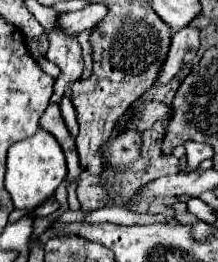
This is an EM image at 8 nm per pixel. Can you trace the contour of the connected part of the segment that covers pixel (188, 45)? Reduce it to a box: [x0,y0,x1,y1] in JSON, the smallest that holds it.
[152,28,198,88]

